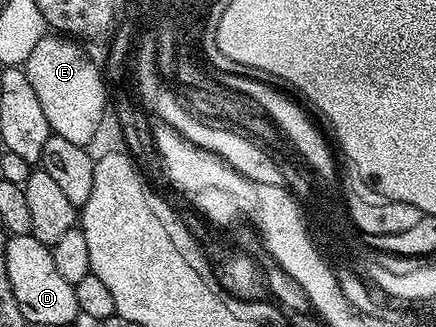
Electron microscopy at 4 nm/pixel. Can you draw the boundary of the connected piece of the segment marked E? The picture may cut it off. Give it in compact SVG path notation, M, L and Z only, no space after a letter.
M45 34L22 67L30 78L30 86L34 86L34 94L38 94L38 102L42 102L46 122L53 133L75 144L88 146L104 120L104 107L109 107L110 92L108 94L104 89L106 80L101 69L96 69L95 62L79 46L75 39Z

